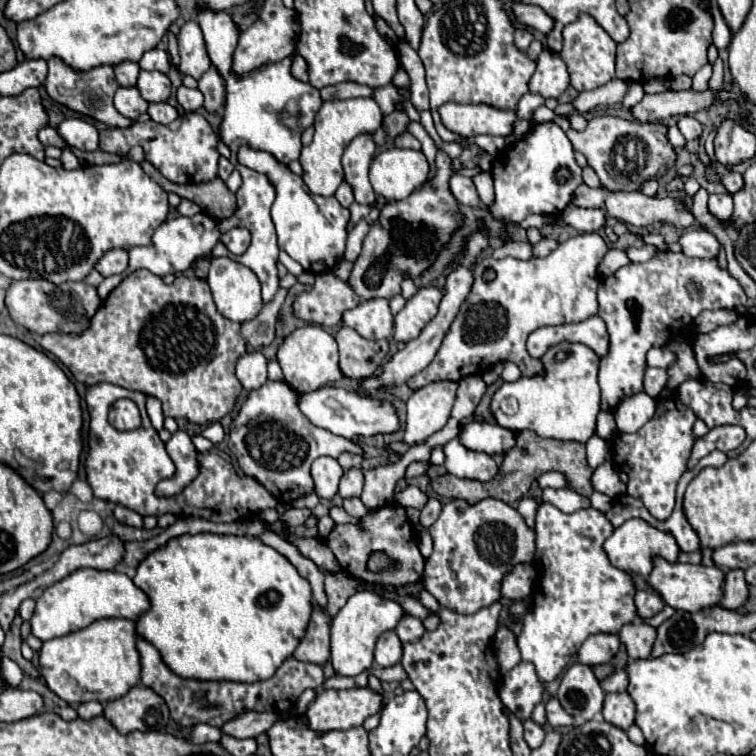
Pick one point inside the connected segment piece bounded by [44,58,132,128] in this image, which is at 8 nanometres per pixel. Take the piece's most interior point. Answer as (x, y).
(91, 92)

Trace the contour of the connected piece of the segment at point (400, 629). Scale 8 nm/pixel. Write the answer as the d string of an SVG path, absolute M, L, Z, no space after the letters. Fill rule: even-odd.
M406 614L406 618L402 618L402 622L398 622L394 632L398 634L398 638L402 642L416 642L424 634L424 626L422 626L422 622L418 618Z

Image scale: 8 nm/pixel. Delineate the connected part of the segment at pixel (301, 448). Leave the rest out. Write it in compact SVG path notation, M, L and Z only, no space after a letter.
M266 380L258 390L248 392L238 416L230 422L228 446L242 472L250 478L256 478L282 504L290 504L314 490L310 464L318 456L338 458L342 452L362 454L352 440L314 426L298 410L298 392L288 382L272 380Z

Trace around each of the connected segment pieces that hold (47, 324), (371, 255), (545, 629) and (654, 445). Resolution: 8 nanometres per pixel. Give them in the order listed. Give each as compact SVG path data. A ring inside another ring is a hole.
M14 280L6 290L6 308L14 322L24 326L30 332L82 332L94 312L98 310L100 300L96 288L86 282L64 282L60 286L48 280Z
M438 150L436 154L438 174L434 180L426 182L422 188L414 190L408 198L400 202L390 202L380 210L380 218L370 224L370 232L364 238L362 252L354 262L354 270L348 278L348 284L356 290L362 300L386 298L400 294L400 282L406 274L418 278L424 268L428 268L438 250L446 244L450 234L460 222L460 212L454 196L450 194L450 156Z
M542 502L536 512L536 568L540 574L540 588L534 596L534 608L524 616L524 626L518 636L518 648L522 652L522 660L528 660L536 666L536 674L540 682L548 684L556 676L564 672L568 662L572 662L572 654L578 652L582 642L596 632L618 632L624 624L634 622L638 618L636 606L632 602L634 586L632 578L614 568L608 562L608 556L602 548L604 540L614 532L610 520L594 510L582 508L572 514L560 512L556 506Z
M676 396L658 398L656 414L650 422L646 422L634 434L616 434L612 460L618 470L628 474L628 494L642 500L652 516L664 520L670 516L674 508L676 484L686 470L686 462L690 458L692 446L696 442L692 434L692 426L696 422L696 414L684 406Z

